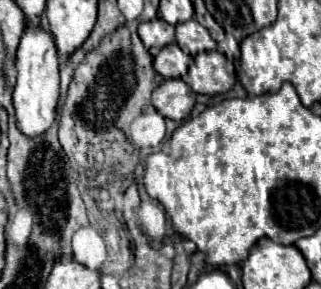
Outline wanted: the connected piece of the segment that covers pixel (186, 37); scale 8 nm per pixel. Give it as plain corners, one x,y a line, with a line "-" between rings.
196,19
176,25
176,43
190,55
216,49
216,41
210,37
208,29
202,27

